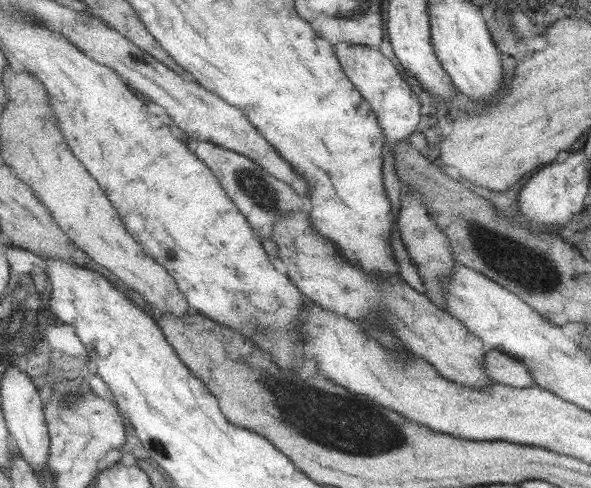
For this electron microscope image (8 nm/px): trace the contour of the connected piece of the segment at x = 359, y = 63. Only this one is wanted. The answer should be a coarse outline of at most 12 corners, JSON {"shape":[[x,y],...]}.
{"shape":[[335,44],[386,147],[408,139],[418,95],[376,46]]}

